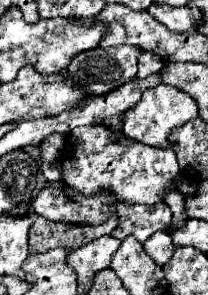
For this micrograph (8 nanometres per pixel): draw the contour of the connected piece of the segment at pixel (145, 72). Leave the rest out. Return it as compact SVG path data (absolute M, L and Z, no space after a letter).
M142 53L138 59L138 77L148 77L156 71L160 71L164 65L162 57L156 57L156 53Z

